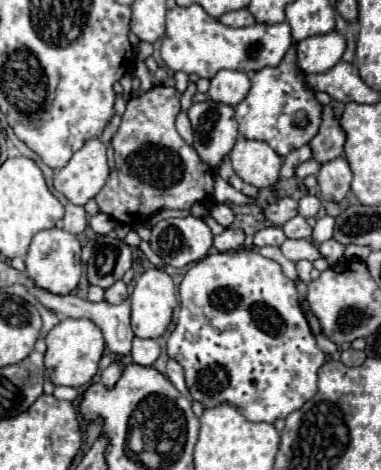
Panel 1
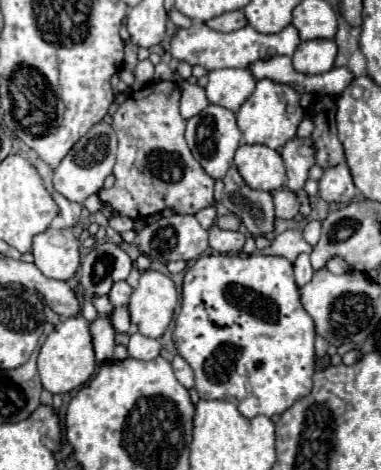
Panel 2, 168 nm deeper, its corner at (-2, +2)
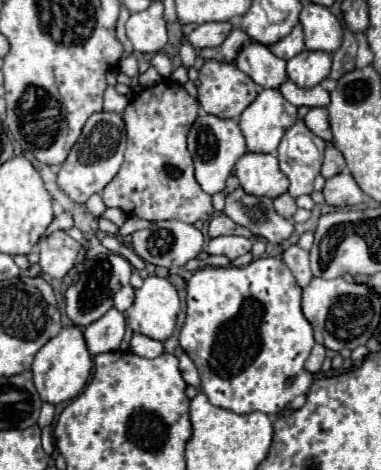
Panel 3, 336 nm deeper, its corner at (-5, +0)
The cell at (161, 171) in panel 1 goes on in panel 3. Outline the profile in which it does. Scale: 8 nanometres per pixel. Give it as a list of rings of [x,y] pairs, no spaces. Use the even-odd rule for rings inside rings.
[[[163,81],[155,87],[143,89],[137,97],[131,99],[127,109],[123,111],[125,131],[127,131],[127,151],[125,161],[113,181],[101,191],[101,197],[107,207],[117,207],[129,217],[139,217],[147,221],[161,221],[161,219],[179,219],[183,223],[195,221],[209,221],[213,215],[211,195],[199,189],[199,183],[193,175],[193,161],[187,151],[187,133],[199,115],[199,101],[191,97],[183,85],[173,81]]]

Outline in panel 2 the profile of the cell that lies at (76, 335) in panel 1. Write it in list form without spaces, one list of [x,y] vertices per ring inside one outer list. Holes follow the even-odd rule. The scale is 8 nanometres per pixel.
[[[80,315],[58,323],[54,331],[46,337],[38,355],[38,373],[44,389],[48,389],[50,393],[68,393],[84,385],[92,377],[94,369],[96,369],[96,359],[94,359],[90,323]]]

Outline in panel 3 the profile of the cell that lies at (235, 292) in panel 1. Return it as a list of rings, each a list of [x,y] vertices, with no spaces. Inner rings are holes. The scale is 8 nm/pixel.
[[[261,257],[261,259],[251,261],[245,267],[205,267],[205,269],[195,271],[193,277],[189,279],[189,285],[187,285],[187,319],[185,319],[185,325],[181,327],[179,345],[195,361],[197,371],[201,375],[201,391],[209,397],[209,401],[213,405],[217,405],[217,407],[229,409],[229,411],[239,413],[239,415],[253,413],[253,411],[261,411],[261,413],[267,413],[267,415],[277,415],[297,395],[307,395],[307,391],[309,391],[309,387],[313,383],[313,375],[303,369],[305,359],[309,357],[309,353],[311,353],[311,349],[315,345],[313,329],[311,329],[309,321],[303,317],[303,313],[301,313],[301,287],[297,285],[295,277],[291,277],[291,271],[287,269],[287,265],[283,265],[283,261],[279,257]],[[287,379],[293,379],[293,385],[291,387],[285,385]]]

